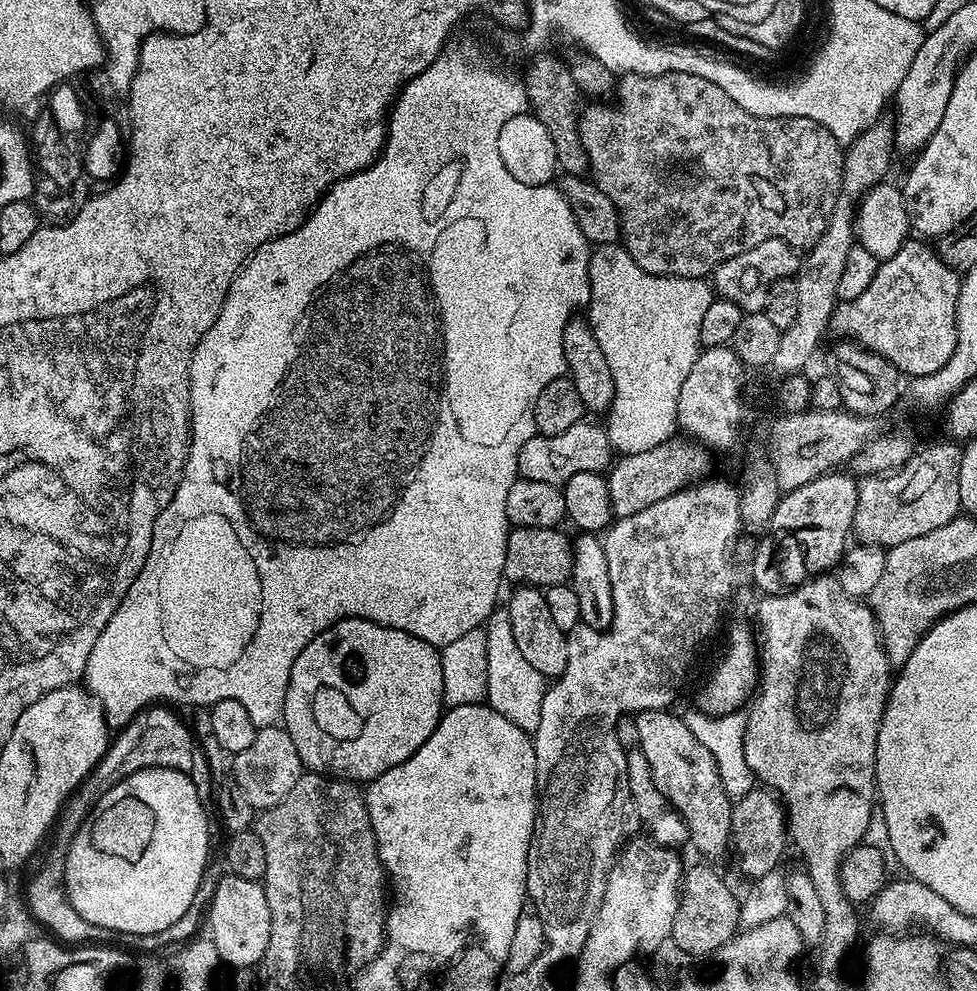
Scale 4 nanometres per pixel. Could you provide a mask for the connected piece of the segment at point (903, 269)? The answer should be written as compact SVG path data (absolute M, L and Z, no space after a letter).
M909 238L900 247L898 254L894 254L894 258L881 263L874 274L874 282L870 282L864 293L858 294L858 298L853 300L837 303L832 312L831 331L836 331L840 338L847 338L871 352L876 352L905 377L932 374L946 366L946 362L950 362L950 354L954 354L961 279L961 273L946 266L946 262L942 262L931 243L920 238Z

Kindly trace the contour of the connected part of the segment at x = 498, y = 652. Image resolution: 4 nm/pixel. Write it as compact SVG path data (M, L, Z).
M500 606L493 611L484 628L486 638L487 677L486 703L498 710L502 718L510 718L514 726L523 732L535 734L542 722L542 698L546 691L546 678L526 662L526 657L519 652L514 642L514 630L510 630L510 614L507 607Z

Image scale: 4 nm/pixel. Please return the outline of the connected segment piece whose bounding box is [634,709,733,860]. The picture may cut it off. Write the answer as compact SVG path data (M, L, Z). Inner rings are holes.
M643 709L634 718L638 729L639 745L638 750L646 755L650 765L650 772L653 775L654 784L665 798L673 811L679 813L687 824L688 837L691 847L695 847L708 860L715 860L720 857L732 842L732 806L733 801L723 788L718 766L711 752L699 742L684 722L677 715L670 714L667 709Z

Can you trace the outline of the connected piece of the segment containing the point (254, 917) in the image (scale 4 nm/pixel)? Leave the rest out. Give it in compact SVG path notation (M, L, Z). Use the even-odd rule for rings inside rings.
M231 874L225 877L220 885L218 883L215 885L210 907L206 913L206 924L207 927L212 927L210 938L218 950L221 961L227 967L229 964L232 970L248 970L253 967L251 964L259 965L266 954L266 946L270 942L270 906L266 902L266 894L261 881L238 878Z

